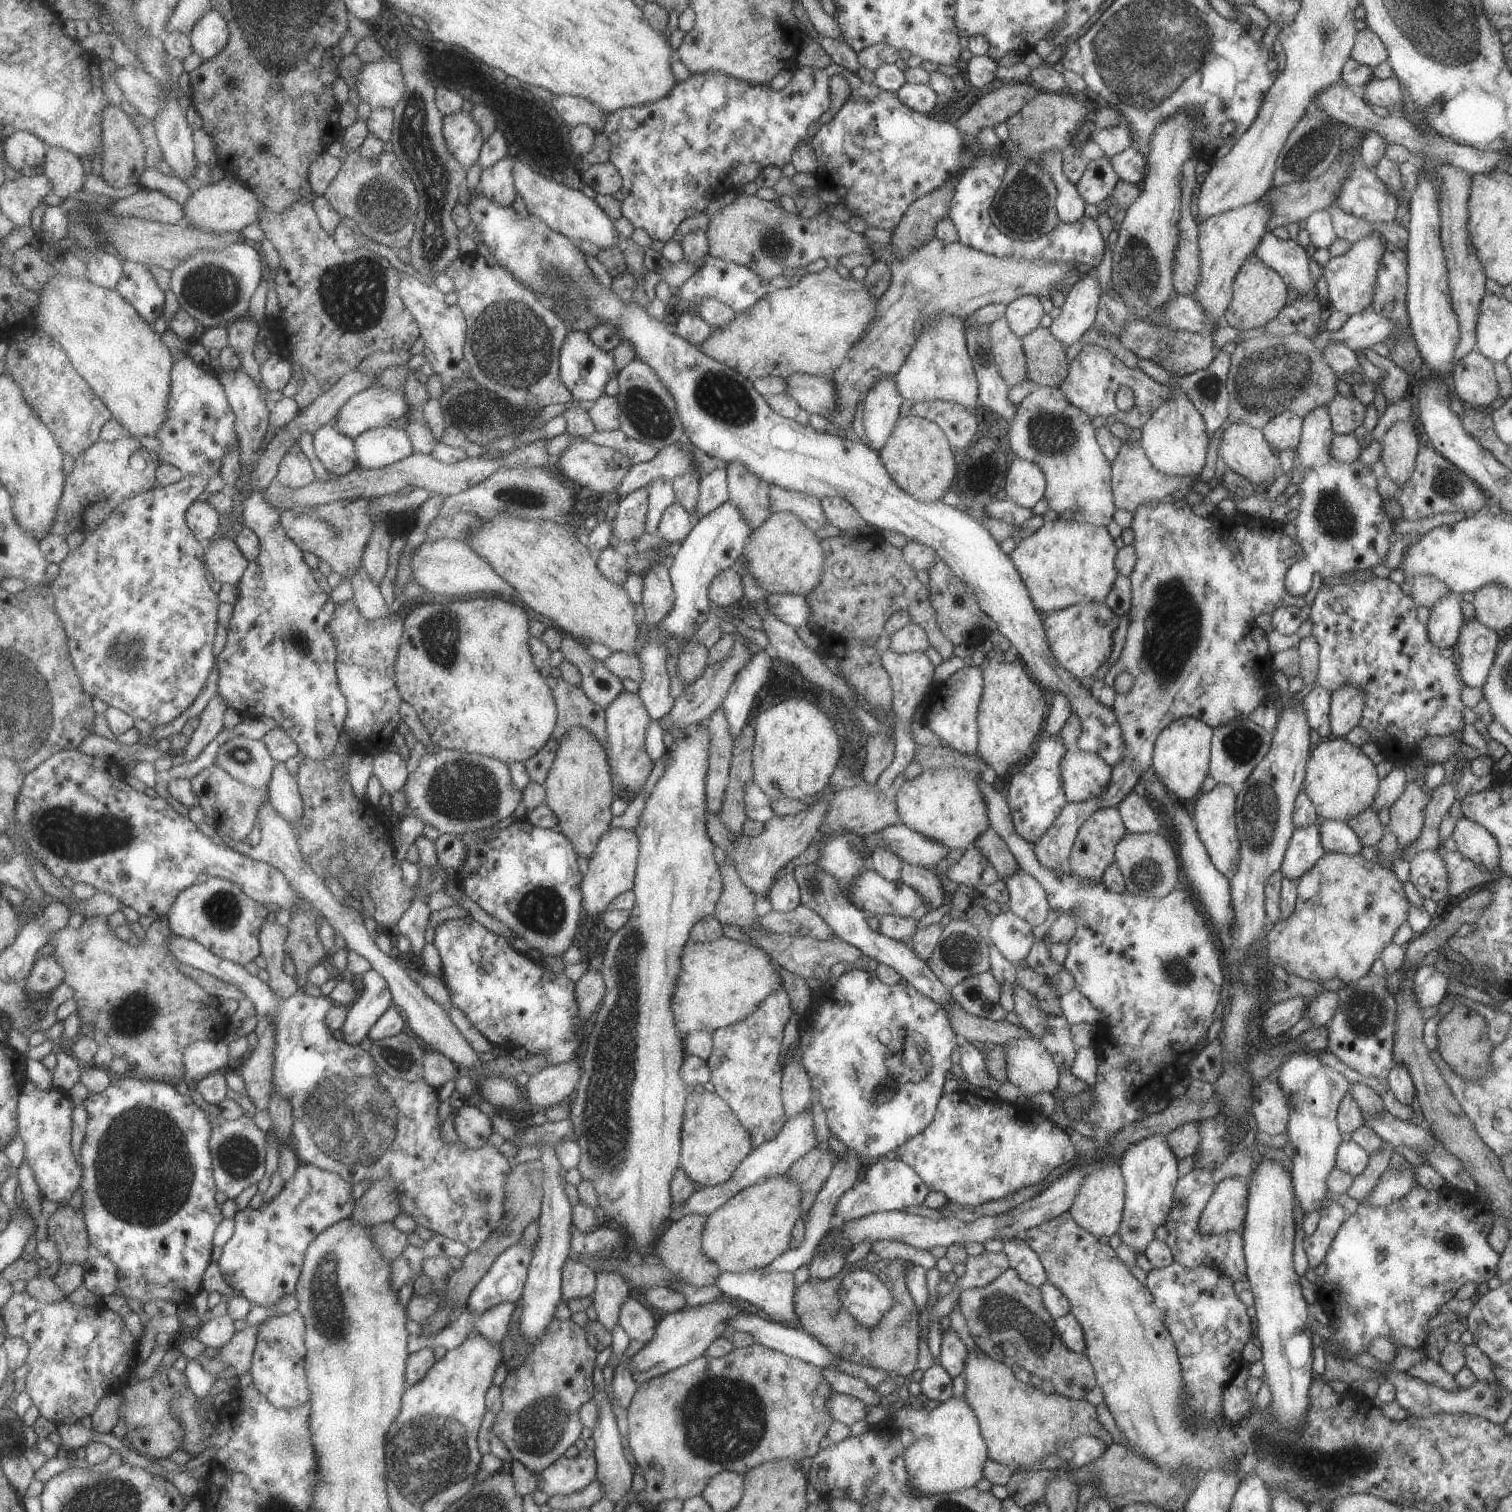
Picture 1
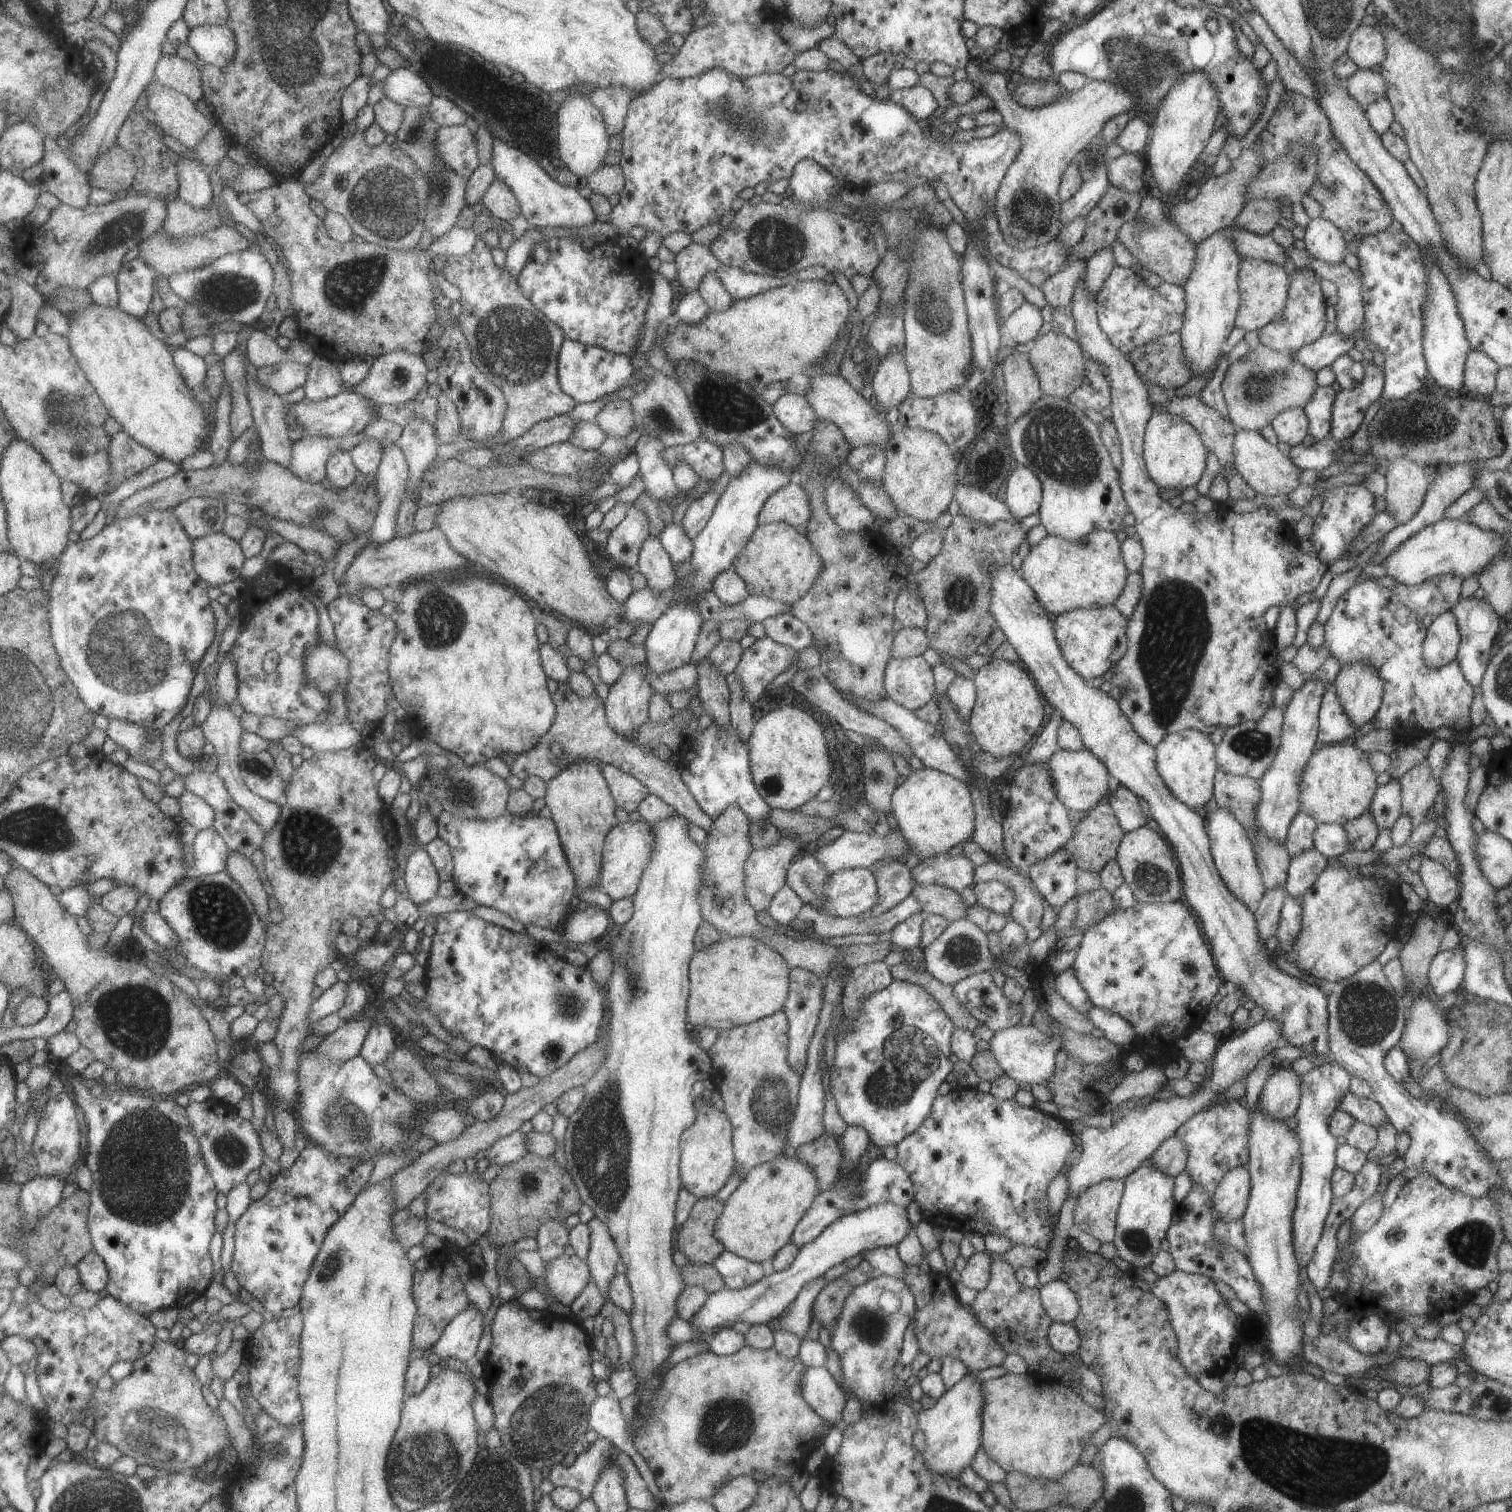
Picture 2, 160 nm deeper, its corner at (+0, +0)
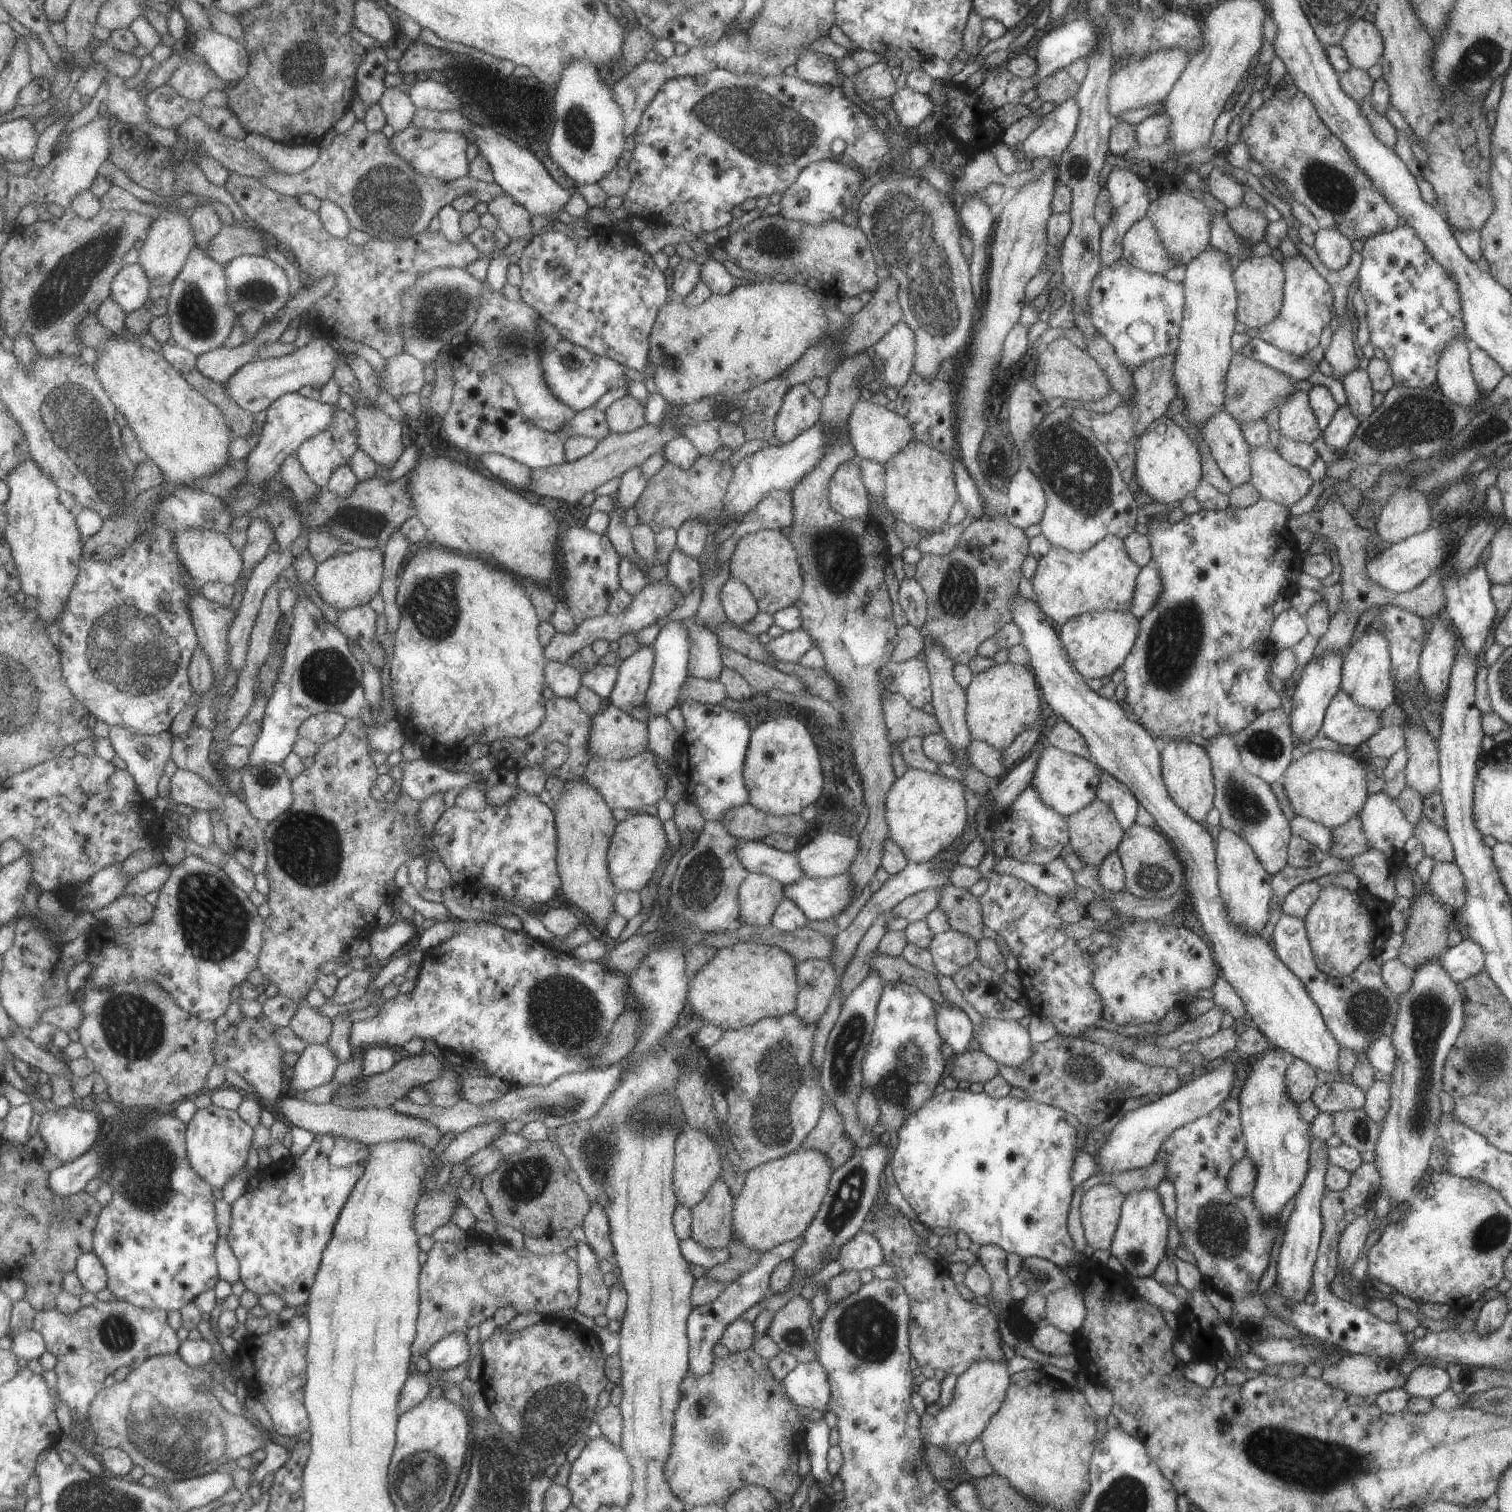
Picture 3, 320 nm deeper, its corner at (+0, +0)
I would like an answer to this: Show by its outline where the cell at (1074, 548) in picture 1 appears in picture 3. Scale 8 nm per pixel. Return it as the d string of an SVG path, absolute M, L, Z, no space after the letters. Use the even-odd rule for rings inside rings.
M1107 535L1089 547L1089 550L1078 553L1052 546L1036 562L1034 576L1030 581L1032 590L1040 611L1051 618L1055 627L1086 612L1129 612L1136 576L1141 567L1129 558L1122 539Z

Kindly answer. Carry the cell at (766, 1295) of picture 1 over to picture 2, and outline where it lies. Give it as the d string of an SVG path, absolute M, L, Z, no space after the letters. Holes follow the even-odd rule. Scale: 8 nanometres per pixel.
M725 1249L710 1264L721 1275L725 1288L731 1290L753 1284L771 1271L767 1265L748 1261Z

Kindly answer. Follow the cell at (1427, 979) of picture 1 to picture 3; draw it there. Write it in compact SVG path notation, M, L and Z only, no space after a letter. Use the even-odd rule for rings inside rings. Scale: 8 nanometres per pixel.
M1470 938L1462 939L1456 946L1447 948L1440 956L1440 961L1450 979L1458 984L1485 970L1484 952Z

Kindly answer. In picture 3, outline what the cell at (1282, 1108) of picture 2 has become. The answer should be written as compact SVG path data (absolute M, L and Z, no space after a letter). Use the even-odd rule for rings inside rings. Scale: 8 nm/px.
M1289 1059L1285 1071L1285 1086L1290 1099L1301 1104L1310 1098L1313 1089L1319 1084L1315 1078L1315 1069L1301 1059Z

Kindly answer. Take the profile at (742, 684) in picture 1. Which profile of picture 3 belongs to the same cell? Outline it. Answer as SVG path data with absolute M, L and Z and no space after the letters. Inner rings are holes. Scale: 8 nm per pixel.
M801 626L794 631L785 631L779 637L773 637L767 645L766 651L776 661L787 661L797 663L810 648L814 647L814 640Z

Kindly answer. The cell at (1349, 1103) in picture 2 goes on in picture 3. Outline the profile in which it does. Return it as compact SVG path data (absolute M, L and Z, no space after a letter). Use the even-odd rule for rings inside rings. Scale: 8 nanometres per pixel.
M1325 1082L1318 1084L1311 1093L1311 1102L1319 1113L1334 1113L1349 1109L1361 1109L1364 1092L1349 1082Z

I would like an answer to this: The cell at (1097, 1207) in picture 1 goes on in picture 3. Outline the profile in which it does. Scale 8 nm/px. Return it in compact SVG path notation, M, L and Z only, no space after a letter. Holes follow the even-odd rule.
M1109 1185L1092 1186L1082 1194L1080 1222L1086 1244L1093 1250L1110 1250L1123 1199L1124 1194Z

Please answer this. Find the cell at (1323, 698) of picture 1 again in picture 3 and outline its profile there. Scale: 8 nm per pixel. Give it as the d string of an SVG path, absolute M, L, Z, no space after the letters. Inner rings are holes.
M1339 689L1327 705L1319 736L1337 742L1339 746L1359 746L1381 727L1381 711L1367 709Z

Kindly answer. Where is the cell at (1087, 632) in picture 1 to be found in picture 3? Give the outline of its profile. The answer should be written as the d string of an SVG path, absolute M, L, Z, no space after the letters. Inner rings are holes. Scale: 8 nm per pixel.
M1093 611L1066 620L1061 626L1056 627L1056 631L1075 670L1084 679L1099 679L1111 675L1122 666L1137 638L1138 624L1139 619L1129 612Z

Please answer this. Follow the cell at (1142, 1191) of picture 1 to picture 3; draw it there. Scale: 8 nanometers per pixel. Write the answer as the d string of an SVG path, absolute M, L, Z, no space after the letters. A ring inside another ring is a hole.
M1154 1189L1131 1191L1124 1196L1118 1225L1110 1242L1110 1254L1120 1262L1129 1276L1151 1277L1155 1267L1166 1258L1167 1217Z

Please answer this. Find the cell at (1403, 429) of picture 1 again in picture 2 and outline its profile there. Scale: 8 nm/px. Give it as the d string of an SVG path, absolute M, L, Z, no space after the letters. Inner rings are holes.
M1403 457L1389 461L1384 477L1385 512L1397 525L1405 524L1421 508L1429 478L1423 466Z

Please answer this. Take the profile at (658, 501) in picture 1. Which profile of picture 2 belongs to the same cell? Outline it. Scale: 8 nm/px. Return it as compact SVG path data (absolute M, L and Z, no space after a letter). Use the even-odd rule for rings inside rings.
M641 435L633 449L638 462L638 472L644 482L641 490L647 491L655 500L674 497L677 492L672 479L672 468L662 455L665 447L657 437Z

